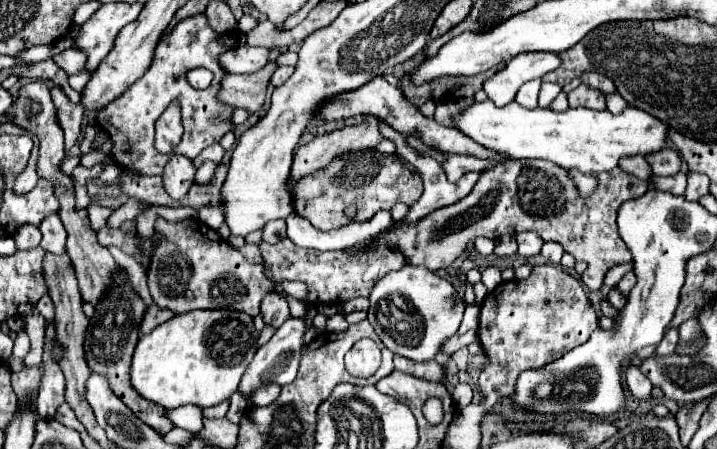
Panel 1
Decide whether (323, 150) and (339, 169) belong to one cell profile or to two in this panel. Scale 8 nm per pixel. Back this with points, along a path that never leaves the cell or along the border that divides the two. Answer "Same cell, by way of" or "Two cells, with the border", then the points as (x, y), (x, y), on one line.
Two cells, with the border (291, 193), (299, 179), (327, 168), (330, 162), (333, 162), (341, 155), (358, 150), (374, 149)

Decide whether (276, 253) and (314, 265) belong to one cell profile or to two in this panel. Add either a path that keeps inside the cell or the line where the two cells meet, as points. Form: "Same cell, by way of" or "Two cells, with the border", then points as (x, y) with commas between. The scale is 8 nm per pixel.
Same cell, by way of (301, 262)

